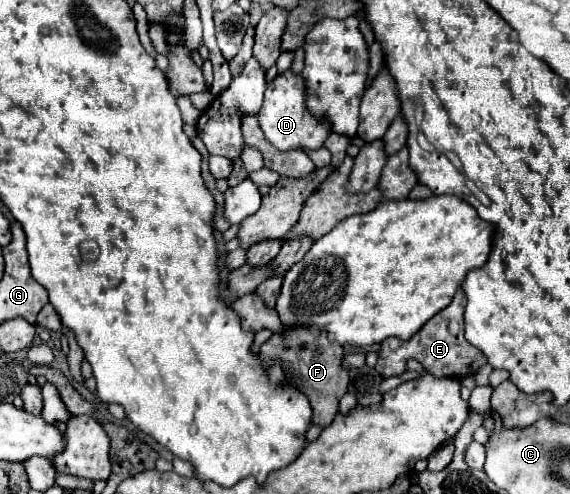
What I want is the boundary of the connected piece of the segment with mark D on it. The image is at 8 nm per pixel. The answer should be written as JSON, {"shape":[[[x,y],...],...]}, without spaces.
{"shape":[[[285,71],[277,75],[265,91],[263,107],[259,111],[259,127],[265,135],[265,139],[277,149],[277,151],[309,151],[323,147],[325,139],[329,137],[327,123],[319,123],[319,119],[311,117],[311,113],[303,105],[303,79],[299,75],[293,75],[291,71]]]}

